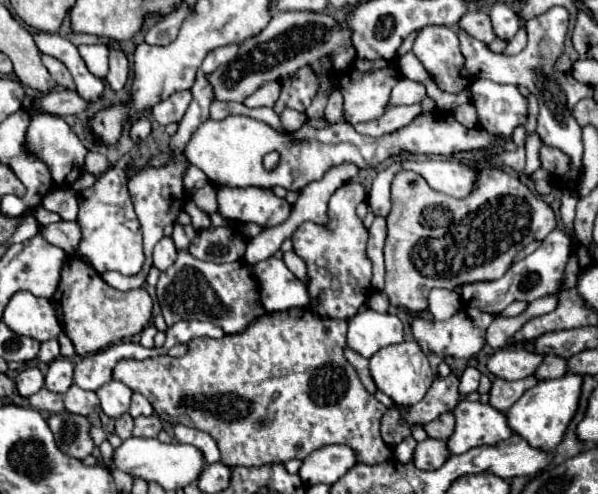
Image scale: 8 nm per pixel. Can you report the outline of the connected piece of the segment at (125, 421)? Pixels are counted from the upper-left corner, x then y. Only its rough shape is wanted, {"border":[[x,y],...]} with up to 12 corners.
{"border":[[122,414],[116,420],[116,434],[122,440],[132,436],[130,414]]}

